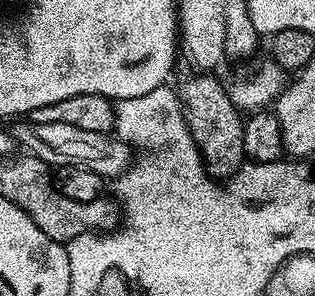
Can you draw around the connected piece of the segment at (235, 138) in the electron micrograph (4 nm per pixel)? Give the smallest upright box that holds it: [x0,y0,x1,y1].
[178,71,245,179]

